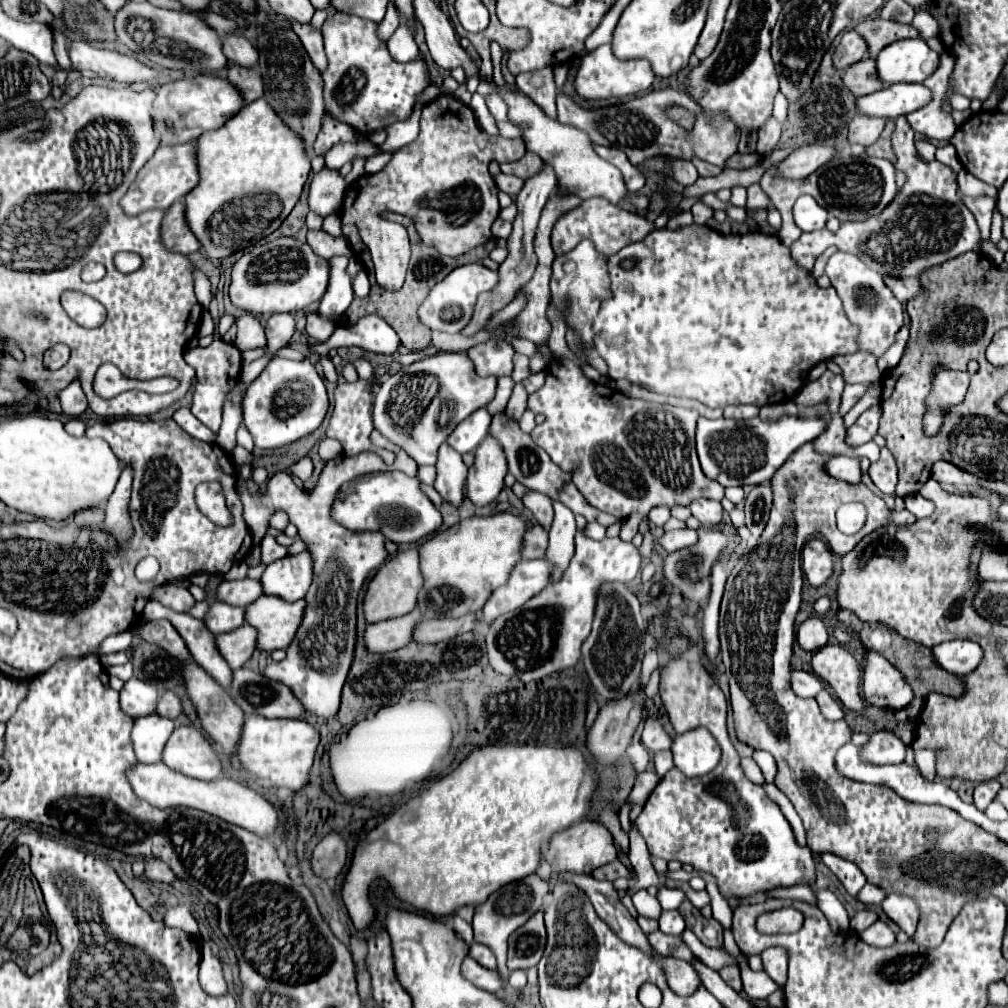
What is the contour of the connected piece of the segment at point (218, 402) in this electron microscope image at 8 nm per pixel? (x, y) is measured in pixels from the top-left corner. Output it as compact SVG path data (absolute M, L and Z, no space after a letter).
M208 348L208 352L187 352L185 354L187 364L191 364L197 372L197 382L193 388L193 404L191 412L213 432L221 426L221 414L223 404L227 398L227 392L237 384L241 374L241 352L237 348Z

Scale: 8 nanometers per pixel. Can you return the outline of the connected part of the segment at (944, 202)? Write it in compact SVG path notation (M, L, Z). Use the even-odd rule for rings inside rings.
M899 116L895 122L897 122L897 128L893 132L893 146L897 156L895 166L907 174L903 190L895 196L895 200L889 204L889 208L885 208L885 212L879 218L871 218L859 224L843 222L835 234L829 232L827 228L815 232L803 232L801 238L791 244L791 256L795 258L797 264L803 264L803 268L811 270L817 256L829 246L835 246L841 252L857 254L869 268L877 270L879 274L919 276L919 272L925 268L925 234L935 234L935 250L941 260L949 260L953 256L969 252L977 244L979 228L973 214L967 210L967 206L961 202L957 194L955 172L937 160L929 164L923 162L917 156L913 144L913 130L909 128L907 118ZM921 196L933 196L935 204L931 206L923 204Z

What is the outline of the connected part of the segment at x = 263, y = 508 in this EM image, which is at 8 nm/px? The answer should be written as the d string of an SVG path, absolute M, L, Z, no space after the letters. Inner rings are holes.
M397 446L397 460L393 466L387 466L379 456L371 452L361 452L359 456L337 456L325 462L317 484L311 490L303 490L295 486L293 478L287 472L277 472L269 478L265 492L251 494L247 488L247 480L238 479L239 496L243 502L243 520L249 528L253 544L259 545L269 527L269 520L277 510L283 510L291 524L297 526L299 538L305 542L307 552L313 558L313 582L309 592L305 594L305 612L301 626L287 648L287 658L281 662L273 662L265 669L265 676L269 680L279 681L293 690L299 702L305 706L307 712L323 718L331 718L337 714L341 704L341 688L345 684L353 648L355 648L355 608L357 608L357 594L367 578L367 574L379 568L385 558L385 536L379 532L363 532L355 534L341 524L333 522L331 518L331 502L335 500L343 482L353 478L371 474L371 472L385 472L387 468L401 470L409 476L415 476L417 464L411 456Z

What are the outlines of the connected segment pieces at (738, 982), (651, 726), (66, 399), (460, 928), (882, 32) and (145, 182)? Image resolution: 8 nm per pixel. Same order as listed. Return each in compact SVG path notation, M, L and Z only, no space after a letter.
M725 966L719 970L719 975L737 993L743 990L740 969L737 966Z
M649 716L649 718L647 718L647 722L645 722L645 728L643 728L641 742L643 742L649 750L659 752L659 750L669 750L673 740L671 740L671 736L665 732L665 728L661 726L659 718Z
M73 380L61 394L59 394L59 400L61 400L61 408L67 416L79 416L87 410L87 398L81 390L81 384L77 380Z
M455 916L455 920L453 920L453 930L457 930L457 934L463 938L463 942L467 942L467 944L473 942L473 928L459 916Z
M881 18L859 22L855 26L855 32L865 38L869 58L875 58L891 42L919 36L919 32L909 24L893 24L891 20L881 20Z
M193 142L181 144L177 148L157 148L153 158L141 168L137 174L135 182L129 186L127 194L121 198L121 208L127 216L137 216L147 210L167 210L175 200L181 200L187 196L193 186L199 182L199 172L197 172L197 158L195 158L195 148Z

